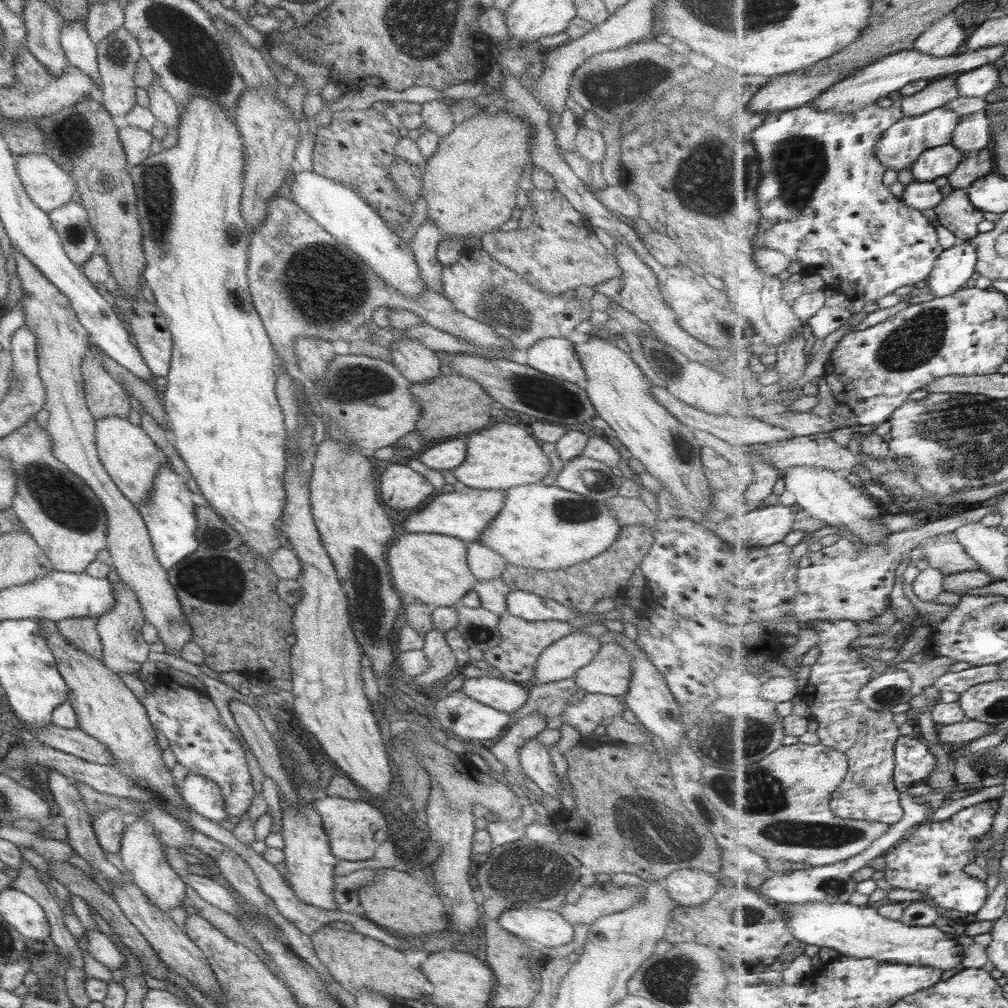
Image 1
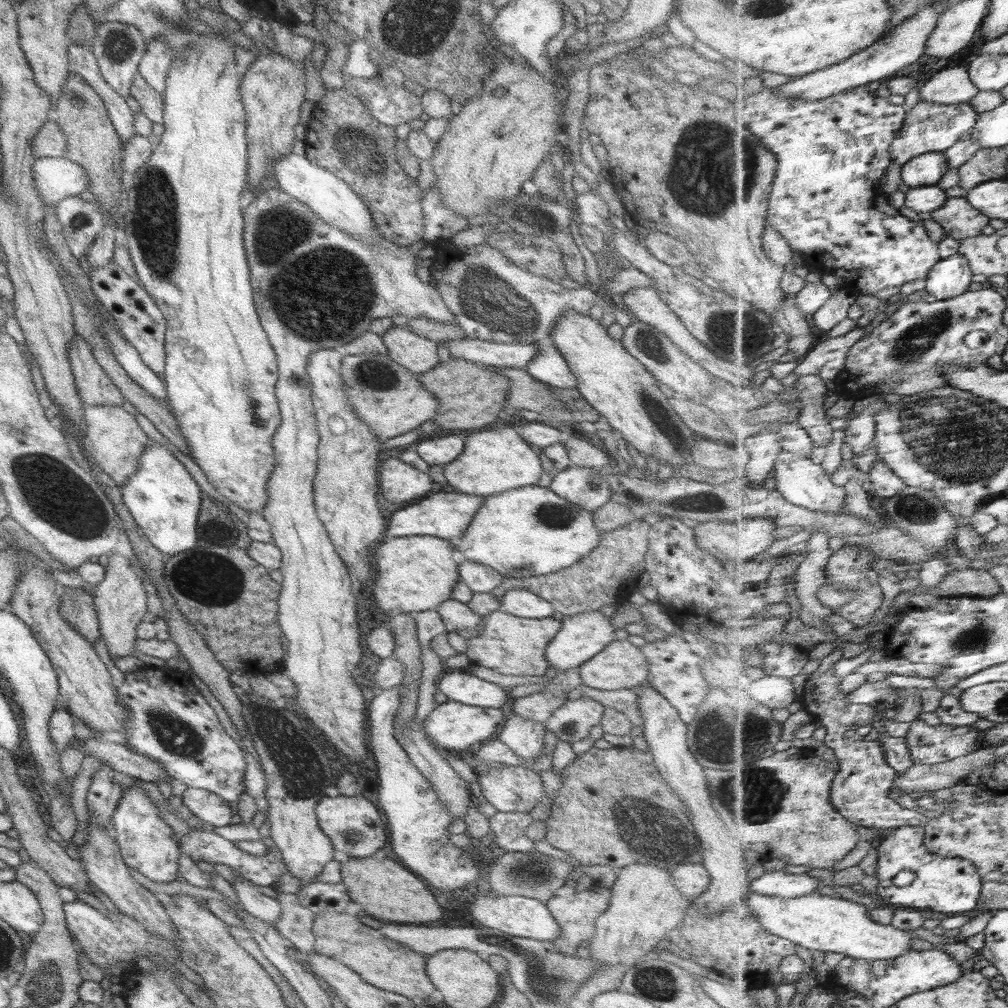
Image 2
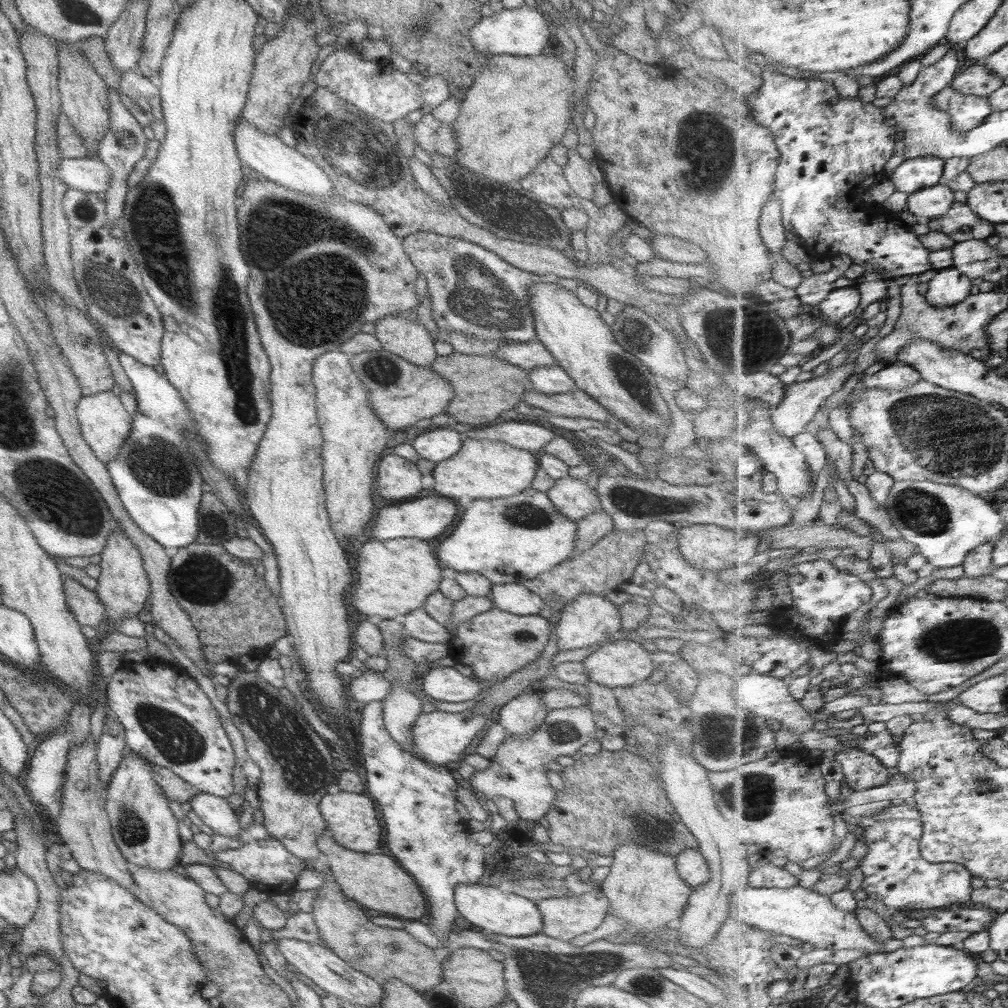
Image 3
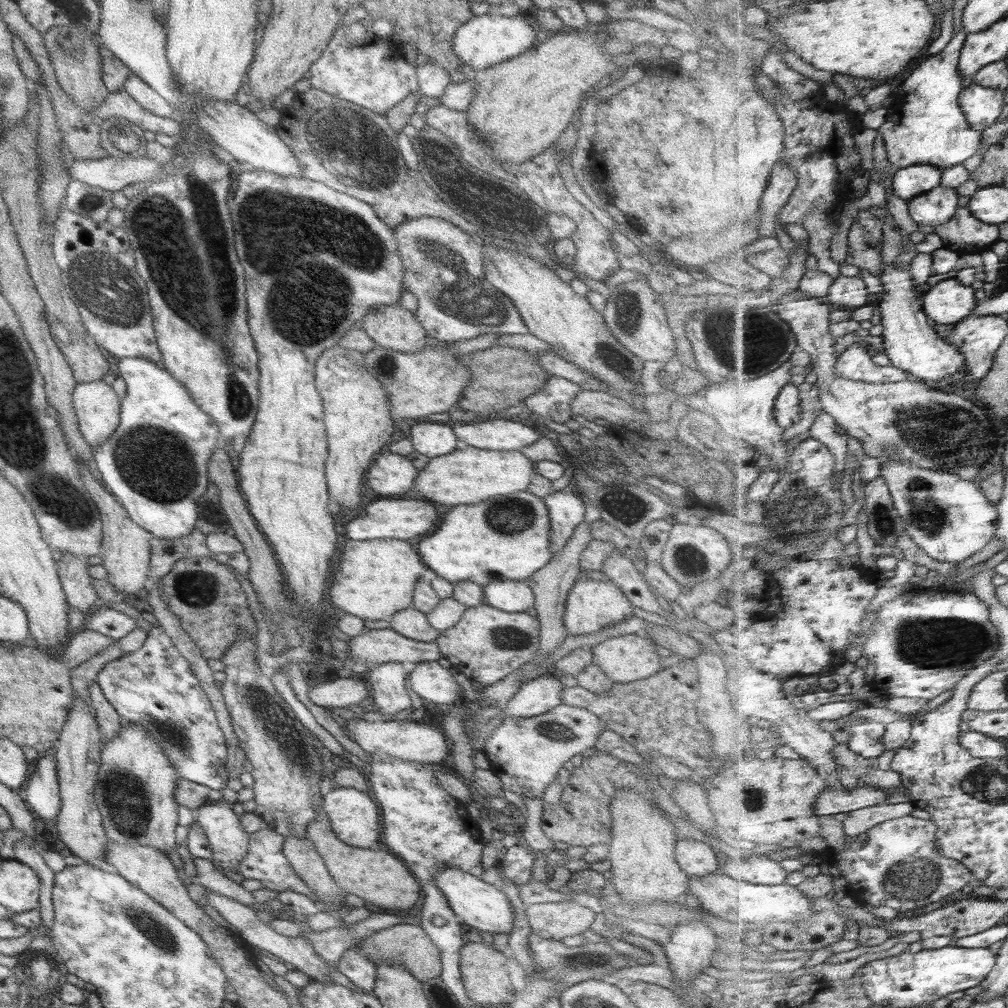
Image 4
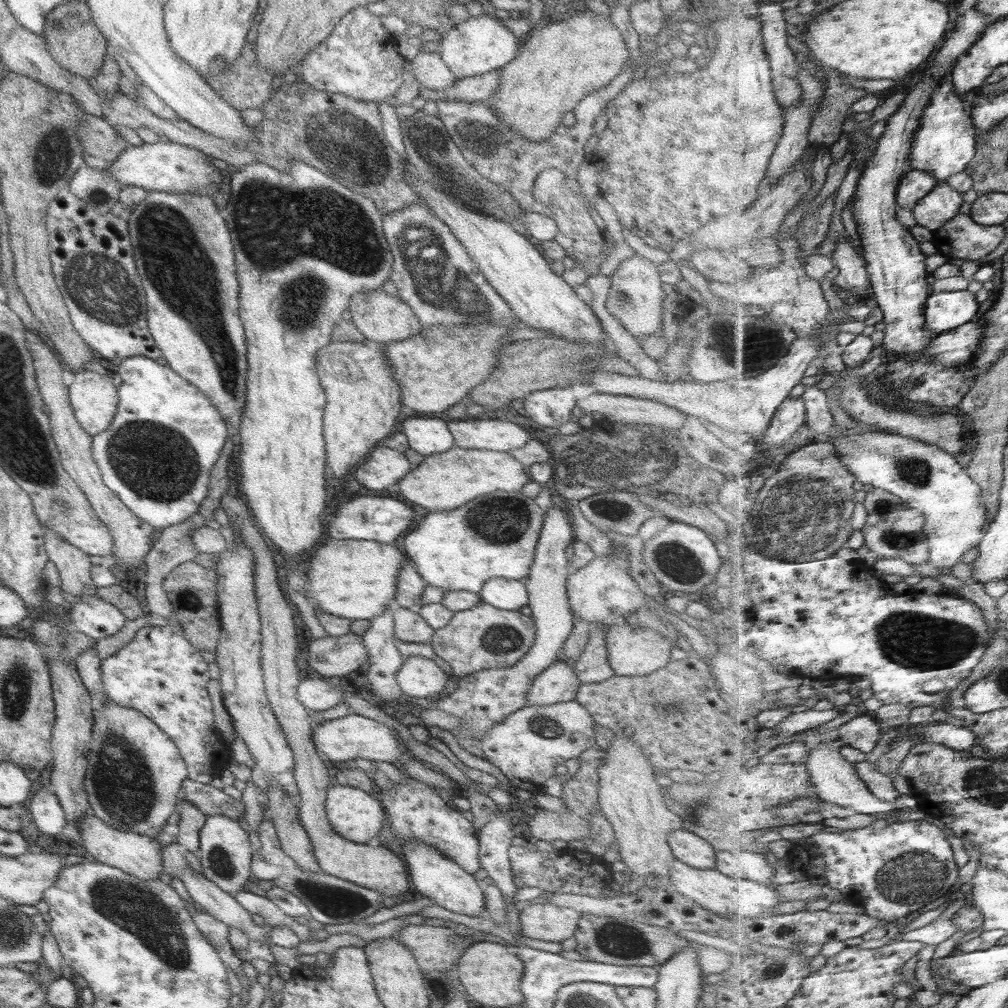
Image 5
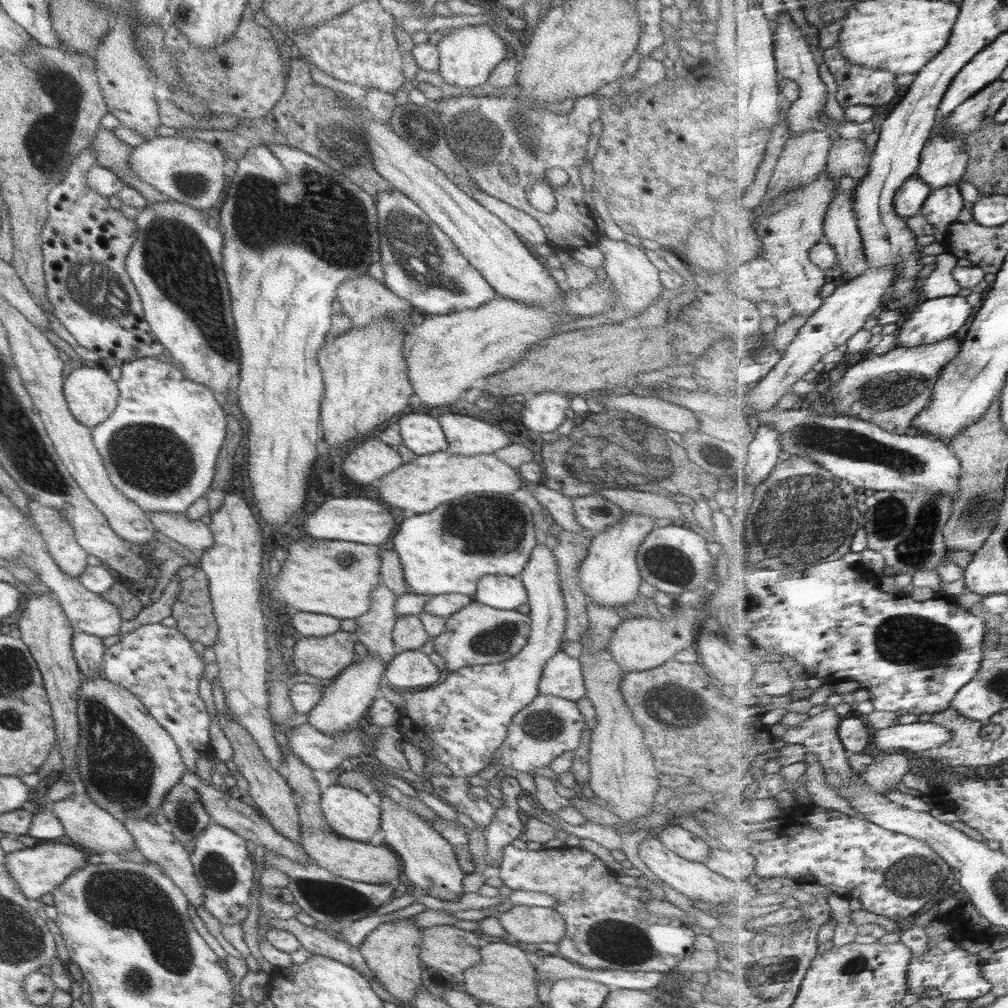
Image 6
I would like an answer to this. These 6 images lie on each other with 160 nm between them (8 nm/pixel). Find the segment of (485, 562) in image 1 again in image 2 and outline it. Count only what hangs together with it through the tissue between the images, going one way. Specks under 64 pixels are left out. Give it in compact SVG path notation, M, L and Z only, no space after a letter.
M463 560L459 564L457 578L458 582L467 586L472 593L490 593L503 580L495 570L469 560Z

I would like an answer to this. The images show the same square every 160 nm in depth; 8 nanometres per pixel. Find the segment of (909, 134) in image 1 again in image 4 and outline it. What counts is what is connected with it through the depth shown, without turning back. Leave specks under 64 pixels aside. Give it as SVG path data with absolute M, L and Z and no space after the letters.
M971 83L959 93L960 109L967 115L973 129L981 131L993 126L1006 102L1006 90Z

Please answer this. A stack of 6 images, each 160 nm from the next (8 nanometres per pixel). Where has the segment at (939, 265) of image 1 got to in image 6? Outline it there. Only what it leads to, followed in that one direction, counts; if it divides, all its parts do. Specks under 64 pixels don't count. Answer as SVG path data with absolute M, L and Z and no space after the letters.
M944 296L938 299L925 299L905 320L901 321L901 327L895 342L899 347L918 347L950 339L971 320L971 316L973 316L973 306L963 296Z

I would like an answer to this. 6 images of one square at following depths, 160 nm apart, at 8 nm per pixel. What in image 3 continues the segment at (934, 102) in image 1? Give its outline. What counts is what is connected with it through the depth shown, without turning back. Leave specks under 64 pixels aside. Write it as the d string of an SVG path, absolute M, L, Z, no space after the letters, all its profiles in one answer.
M976 62L975 65L957 74L951 82L951 87L963 94L987 97L1001 86L1004 86L1003 79L995 75L991 69L987 69L982 62Z

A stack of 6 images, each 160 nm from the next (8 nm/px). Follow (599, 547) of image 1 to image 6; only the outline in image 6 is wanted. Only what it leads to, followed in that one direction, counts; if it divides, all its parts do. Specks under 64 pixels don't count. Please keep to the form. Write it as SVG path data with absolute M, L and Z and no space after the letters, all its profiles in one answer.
M467 494L467 496L459 498L459 500L451 500L451 502L447 502L447 504L441 504L439 508L435 508L435 510L431 510L431 512L427 512L427 514L419 514L419 516L405 518L405 520L399 524L393 536L392 550L395 551L397 560L399 560L401 574L403 574L403 580L408 588L408 592L426 597L435 595L465 595L471 597L476 589L477 580L483 576L519 576L523 566L529 559L531 549L536 545L535 529L531 522L531 514L532 512L527 509L527 506L525 506L523 502L519 502L513 494L493 494L493 496L487 496L487 494Z

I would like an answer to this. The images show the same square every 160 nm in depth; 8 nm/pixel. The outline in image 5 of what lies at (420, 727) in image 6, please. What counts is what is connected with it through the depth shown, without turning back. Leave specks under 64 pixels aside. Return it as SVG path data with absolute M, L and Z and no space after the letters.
M550 506L544 513L539 538L534 548L533 561L531 561L527 578L524 578L528 598L527 606L531 610L530 619L534 622L534 639L531 648L523 655L523 658L507 668L489 668L459 677L457 687L453 692L446 692L431 703L431 709L455 716L460 726L450 730L450 733L456 738L459 746L458 734L461 731L469 733L474 739L480 741L491 725L501 722L511 712L522 708L524 694L531 680L542 669L559 659L560 648L570 633L574 621L565 592L565 581L570 571L565 557L565 547L572 543L573 535L570 514L566 510Z

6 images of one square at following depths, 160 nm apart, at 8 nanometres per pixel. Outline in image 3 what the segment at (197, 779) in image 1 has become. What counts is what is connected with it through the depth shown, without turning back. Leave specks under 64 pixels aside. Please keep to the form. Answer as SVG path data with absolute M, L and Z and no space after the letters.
M198 792L191 796L187 802L186 808L189 808L205 826L208 826L217 835L234 837L241 832L235 810L229 807L229 804L224 798Z

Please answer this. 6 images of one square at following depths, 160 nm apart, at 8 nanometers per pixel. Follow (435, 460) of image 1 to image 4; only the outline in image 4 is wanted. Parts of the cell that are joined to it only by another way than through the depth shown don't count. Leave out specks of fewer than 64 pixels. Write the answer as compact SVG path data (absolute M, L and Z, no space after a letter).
M419 422L411 426L409 439L412 449L429 459L443 456L455 448L455 436L449 426Z

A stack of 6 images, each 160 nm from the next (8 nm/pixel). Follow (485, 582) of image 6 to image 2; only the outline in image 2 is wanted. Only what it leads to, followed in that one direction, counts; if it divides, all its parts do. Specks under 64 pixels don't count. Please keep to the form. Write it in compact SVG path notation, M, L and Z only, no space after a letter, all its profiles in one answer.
M508 589L500 596L499 602L499 611L520 619L543 619L551 617L554 612L548 602L526 589Z

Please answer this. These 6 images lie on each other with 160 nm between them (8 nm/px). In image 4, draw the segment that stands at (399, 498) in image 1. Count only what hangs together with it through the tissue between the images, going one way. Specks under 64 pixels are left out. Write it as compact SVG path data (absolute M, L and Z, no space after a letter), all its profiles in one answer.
M383 450L381 456L375 456L363 483L381 496L399 496L413 491L417 472L405 457Z

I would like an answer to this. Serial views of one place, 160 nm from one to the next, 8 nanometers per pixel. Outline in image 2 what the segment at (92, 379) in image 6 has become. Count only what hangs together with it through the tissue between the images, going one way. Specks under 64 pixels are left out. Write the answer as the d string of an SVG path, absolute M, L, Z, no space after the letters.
M119 406L83 407L83 446L89 452L89 460L101 473L107 475L115 489L119 490L127 479L135 474L135 466L139 456L151 447L151 441L140 430L134 416L125 412Z

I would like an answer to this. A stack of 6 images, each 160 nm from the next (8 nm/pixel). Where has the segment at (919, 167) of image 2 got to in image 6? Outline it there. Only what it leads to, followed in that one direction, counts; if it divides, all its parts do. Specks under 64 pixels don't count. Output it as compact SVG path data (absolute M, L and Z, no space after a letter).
M917 175L911 177L896 192L894 198L895 212L905 220L921 214L924 202L931 191L932 188L927 181L921 180Z

